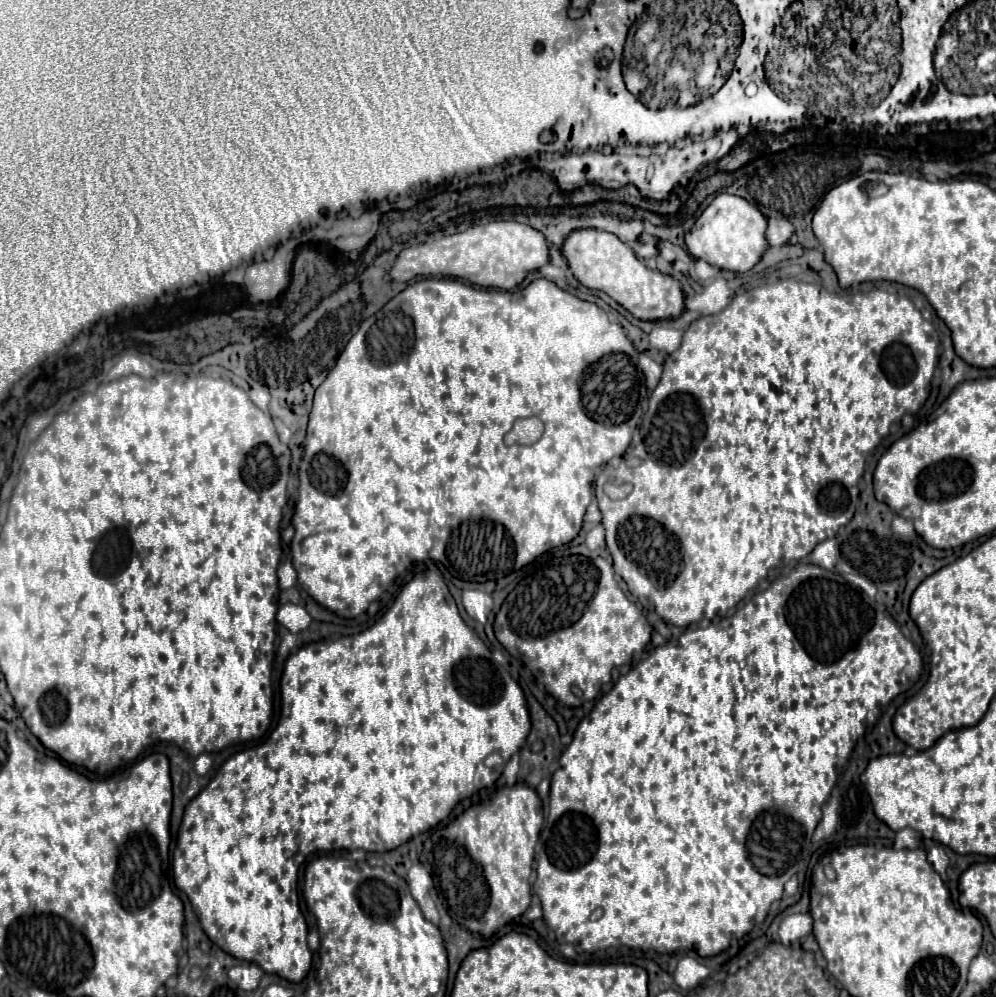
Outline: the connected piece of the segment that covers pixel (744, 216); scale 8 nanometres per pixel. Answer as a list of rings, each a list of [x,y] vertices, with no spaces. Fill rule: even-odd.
[[[717,194],[703,210],[695,226],[685,236],[687,250],[693,258],[703,258],[713,266],[729,272],[749,272],[767,250],[767,218],[745,198],[733,194]]]

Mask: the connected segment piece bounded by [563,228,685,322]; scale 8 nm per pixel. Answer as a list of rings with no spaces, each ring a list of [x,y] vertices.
[[[595,228],[571,232],[563,244],[563,256],[567,258],[573,276],[583,286],[591,290],[603,290],[637,320],[671,320],[685,312],[685,294],[681,290],[681,282],[661,274],[659,270],[649,270],[641,260],[635,258],[629,246],[609,232]]]

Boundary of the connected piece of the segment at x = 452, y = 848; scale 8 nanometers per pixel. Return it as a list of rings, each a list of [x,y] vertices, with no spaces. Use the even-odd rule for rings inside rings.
[[[515,784],[513,788],[503,788],[495,792],[487,804],[471,806],[459,818],[455,818],[447,828],[431,830],[425,840],[427,858],[435,858],[439,882],[447,898],[449,914],[457,924],[465,924],[467,930],[479,934],[481,938],[495,936],[511,920],[519,918],[531,904],[531,864],[535,856],[535,844],[539,840],[543,824],[543,804],[537,792],[525,784]]]

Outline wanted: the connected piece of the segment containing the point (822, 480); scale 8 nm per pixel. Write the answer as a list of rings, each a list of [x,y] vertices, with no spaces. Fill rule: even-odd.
[[[779,280],[777,284],[767,284],[763,288],[755,288],[735,296],[735,300],[719,314],[699,318],[685,330],[681,348],[667,356],[663,376],[649,398],[649,410],[643,418],[645,428],[641,430],[645,452],[641,452],[641,456],[627,456],[623,464],[613,470],[613,482],[631,482],[633,492],[625,500],[611,500],[605,496],[601,486],[603,480],[611,482],[611,468],[597,480],[595,492],[599,508],[603,512],[601,522],[607,532],[607,548],[613,556],[615,574],[619,574],[627,582],[631,596],[643,602],[651,612],[657,612],[667,624],[685,628],[689,624],[705,619],[713,620],[715,616],[723,616],[725,612],[733,610],[749,590],[757,588],[759,582],[769,576],[769,570],[807,558],[819,542],[833,538],[841,526],[851,522],[859,506],[857,484],[865,472],[867,456],[881,442],[881,436],[889,434],[891,424],[901,422],[905,414],[917,414],[917,410],[925,404],[937,360],[939,332],[935,330],[935,326],[921,316],[921,312],[909,298],[883,290],[843,298],[827,292],[819,284]],[[813,420],[829,420],[825,436],[815,436],[815,430],[811,428]],[[809,456],[817,458],[815,464],[805,464],[805,458]]]

